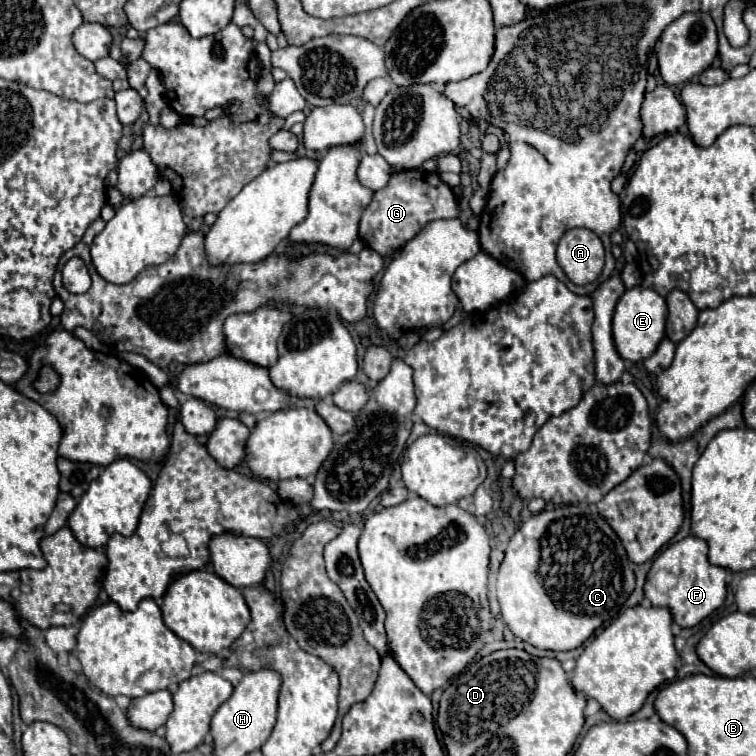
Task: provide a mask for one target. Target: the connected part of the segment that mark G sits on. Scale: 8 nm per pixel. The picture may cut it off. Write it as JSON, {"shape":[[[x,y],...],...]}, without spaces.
{"shape":[[[406,169],[394,173],[390,183],[376,191],[370,205],[364,209],[360,219],[360,239],[366,247],[374,249],[382,257],[392,257],[398,249],[402,249],[424,223],[434,219],[452,219],[458,217],[458,201],[452,189],[440,179],[434,171],[424,169]]]}

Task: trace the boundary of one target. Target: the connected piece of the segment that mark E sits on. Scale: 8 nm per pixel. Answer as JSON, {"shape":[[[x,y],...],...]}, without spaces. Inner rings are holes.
{"shape":[[[646,287],[626,289],[616,303],[614,319],[612,319],[612,337],[620,357],[628,361],[642,361],[650,357],[664,337],[664,323],[666,323],[664,297],[660,297],[656,291]]]}

